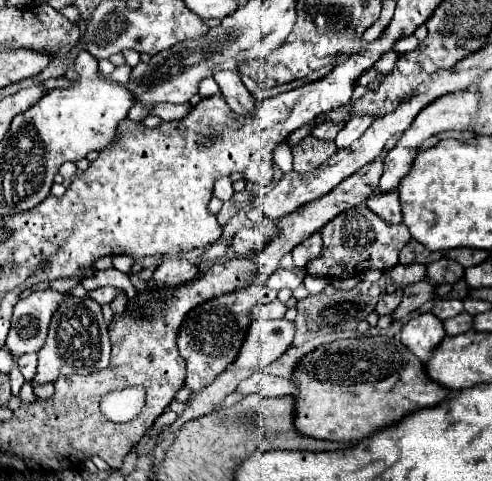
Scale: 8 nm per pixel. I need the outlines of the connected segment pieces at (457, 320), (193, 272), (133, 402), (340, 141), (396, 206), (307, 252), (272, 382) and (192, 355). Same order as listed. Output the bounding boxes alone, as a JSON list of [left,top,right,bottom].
[[443,313,473,335],[153,257,197,287],[101,387,145,423],[335,117,373,149],[367,193,403,223],[291,233,323,267],[237,371,297,397],[177,283,277,393]]

